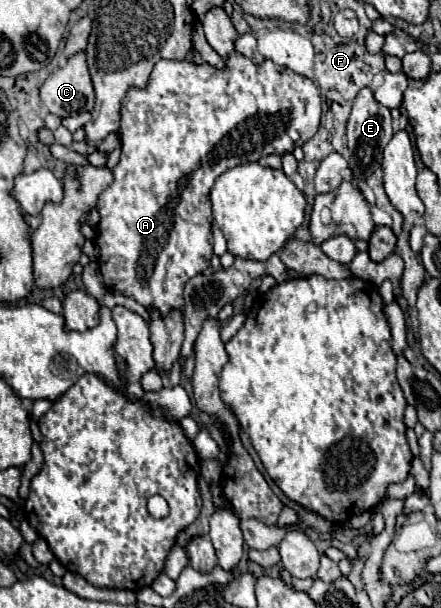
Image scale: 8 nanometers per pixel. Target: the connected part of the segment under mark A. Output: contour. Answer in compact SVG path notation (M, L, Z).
M234 53L226 59L226 69L218 71L204 65L194 65L188 61L160 61L156 63L152 75L150 75L150 83L144 89L132 89L128 91L126 99L124 99L124 107L122 107L122 127L120 127L120 141L122 141L122 157L118 161L118 165L112 169L114 181L110 183L110 187L98 197L96 209L100 213L100 223L98 223L98 233L96 233L96 245L100 249L100 257L98 257L98 265L100 265L100 273L104 277L104 285L106 289L126 295L134 301L138 301L144 307L152 307L156 309L160 315L168 315L172 309L182 309L184 307L184 299L182 299L182 289L186 285L186 281L198 273L202 273L208 265L210 265L210 257L212 257L212 231L210 231L210 223L212 223L212 211L210 211L210 189L216 181L216 177L220 177L224 171L242 165L242 163L250 163L250 161L262 161L264 157L268 157L270 153L274 155L284 155L294 151L296 147L302 147L308 139L314 137L314 133L320 127L320 107L322 107L322 97L318 87L306 79L304 75L298 75L290 69L284 69L272 61L264 61L262 65L254 65L250 59L244 59L240 53Z

